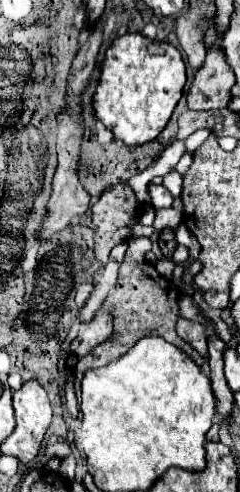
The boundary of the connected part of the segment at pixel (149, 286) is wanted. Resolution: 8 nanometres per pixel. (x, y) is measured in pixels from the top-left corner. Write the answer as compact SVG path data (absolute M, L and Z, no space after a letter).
M137 238L137 240L129 242L129 250L127 250L127 254L121 262L121 268L119 268L117 286L105 298L105 302L101 306L103 312L109 312L113 316L113 334L107 342L99 344L95 350L91 350L91 354L81 358L75 366L74 388L79 403L81 401L83 374L91 368L105 366L107 362L119 358L143 336L163 336L171 344L183 348L197 362L197 366L203 366L203 358L199 356L199 352L191 344L187 344L183 338L179 338L177 332L175 332L175 324L181 318L181 314L179 314L179 296L181 296L181 292L177 290L177 286L171 280L159 276L159 272L155 270L153 264L145 262L145 254L149 250L151 250L151 240L149 238Z

